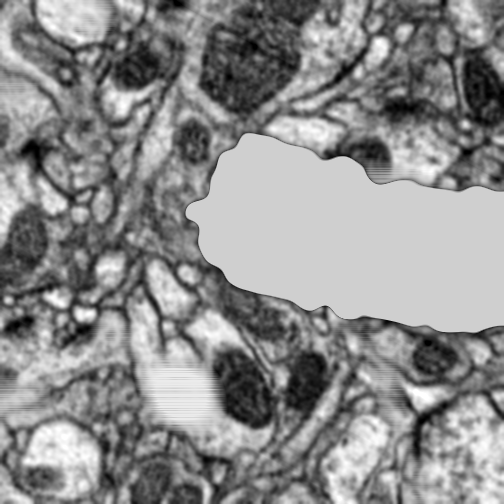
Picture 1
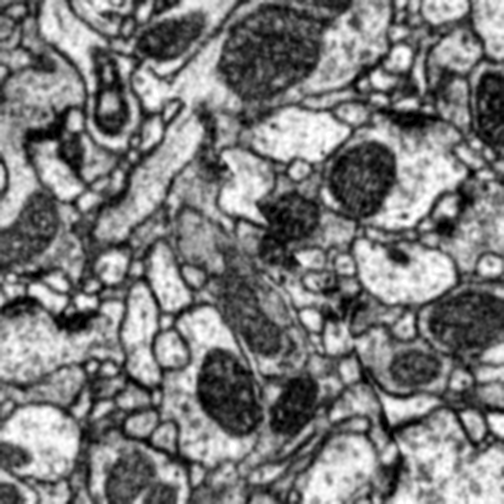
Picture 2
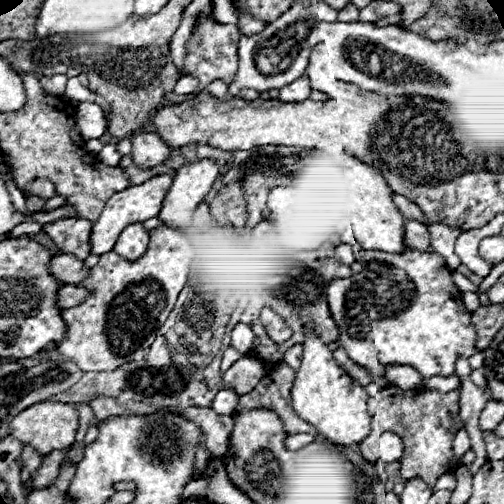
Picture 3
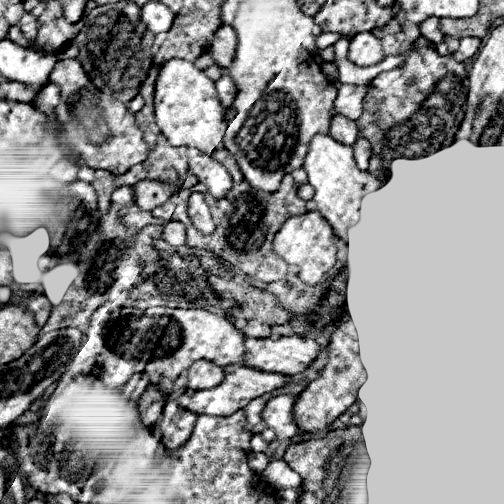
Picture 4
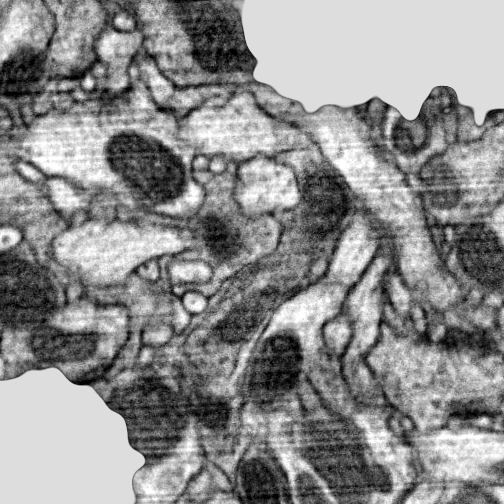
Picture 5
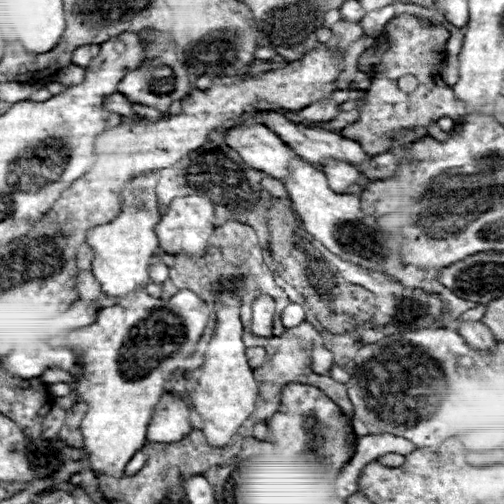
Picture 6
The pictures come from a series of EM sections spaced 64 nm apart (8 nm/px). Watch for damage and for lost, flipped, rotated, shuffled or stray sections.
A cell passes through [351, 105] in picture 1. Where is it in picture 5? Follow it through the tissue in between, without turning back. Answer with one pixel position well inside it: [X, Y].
[183, 101]

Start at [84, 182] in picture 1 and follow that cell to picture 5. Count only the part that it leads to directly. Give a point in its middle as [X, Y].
[454, 185]

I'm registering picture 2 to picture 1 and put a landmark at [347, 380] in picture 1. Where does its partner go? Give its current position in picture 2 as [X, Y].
[336, 403]

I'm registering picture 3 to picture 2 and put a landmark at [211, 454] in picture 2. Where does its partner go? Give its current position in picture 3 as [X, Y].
[74, 346]

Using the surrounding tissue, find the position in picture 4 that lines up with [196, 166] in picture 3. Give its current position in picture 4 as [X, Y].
[296, 361]

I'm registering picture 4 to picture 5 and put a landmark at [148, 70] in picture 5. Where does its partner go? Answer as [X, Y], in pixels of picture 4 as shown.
[360, 88]

